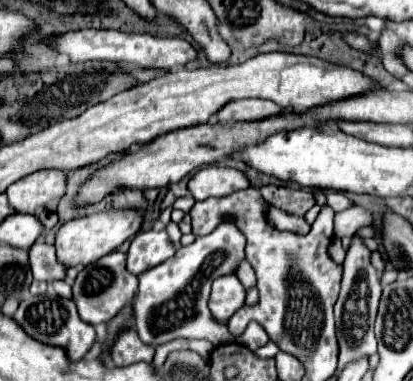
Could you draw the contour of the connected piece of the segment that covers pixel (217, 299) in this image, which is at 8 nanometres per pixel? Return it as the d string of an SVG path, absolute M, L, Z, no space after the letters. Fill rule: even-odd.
M235 274L217 278L209 296L209 310L219 320L229 320L245 304L245 290Z

